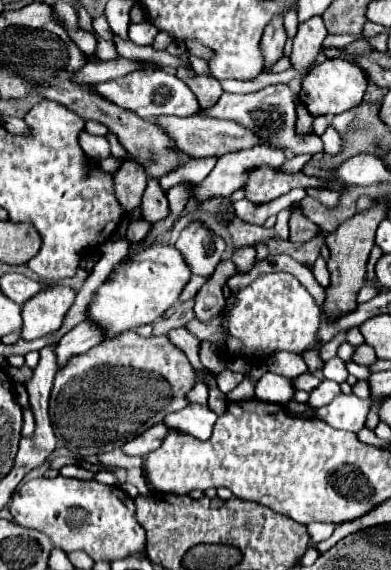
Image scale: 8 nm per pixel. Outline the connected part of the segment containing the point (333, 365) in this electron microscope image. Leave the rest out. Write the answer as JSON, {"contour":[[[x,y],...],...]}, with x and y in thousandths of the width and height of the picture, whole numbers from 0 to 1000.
{"contour":[[[849,626],[844,633],[834,633],[834,637],[829,637],[824,658],[829,658],[829,665],[859,668],[859,672],[880,672],[880,668],[885,668],[885,661],[890,661],[885,637],[880,637],[870,626]]]}

